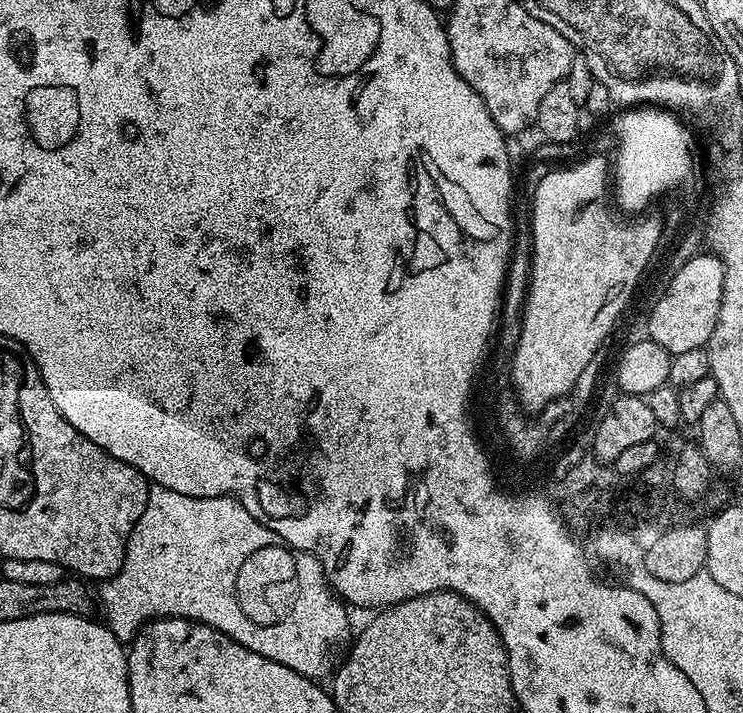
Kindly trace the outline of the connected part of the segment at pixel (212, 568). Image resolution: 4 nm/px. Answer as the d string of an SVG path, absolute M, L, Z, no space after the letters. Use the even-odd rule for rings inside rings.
M152 484L146 498L146 510L142 510L142 518L138 518L128 539L120 573L99 585L98 600L99 603L100 600L104 603L103 619L106 621L107 631L121 642L131 642L149 620L161 616L177 616L210 626L226 634L234 642L246 646L246 650L254 650L254 654L262 654L262 658L270 658L270 662L282 662L282 666L290 666L290 670L302 674L308 680L323 681L323 676L327 677L334 668L332 647L348 632L349 609L332 591L322 562L309 552L296 552L298 570L304 576L304 588L308 588L308 596L316 592L316 600L320 600L320 616L308 616L308 620L304 620L304 628L308 628L308 640L292 640L296 624L280 628L254 626L254 622L250 622L246 614L242 614L242 606L238 606L238 570L242 567L242 562L246 562L246 558L254 554L254 550L262 550L277 543L278 537L263 519L260 521L247 507L251 508L247 503L230 496L194 498L190 494L178 494L178 490L166 490L166 486Z

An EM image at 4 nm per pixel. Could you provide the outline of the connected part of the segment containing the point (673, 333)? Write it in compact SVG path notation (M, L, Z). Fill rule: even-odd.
M699 254L690 258L660 292L661 296L657 298L656 305L648 316L647 335L673 356L686 354L686 350L704 348L718 322L723 285L724 267L717 256Z

